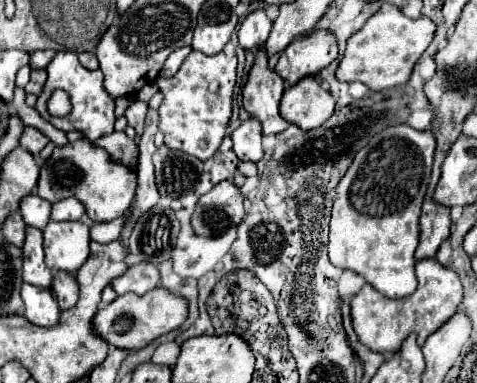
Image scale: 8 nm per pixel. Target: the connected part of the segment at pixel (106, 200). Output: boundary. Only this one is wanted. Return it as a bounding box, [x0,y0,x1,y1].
[38,140,136,222]

